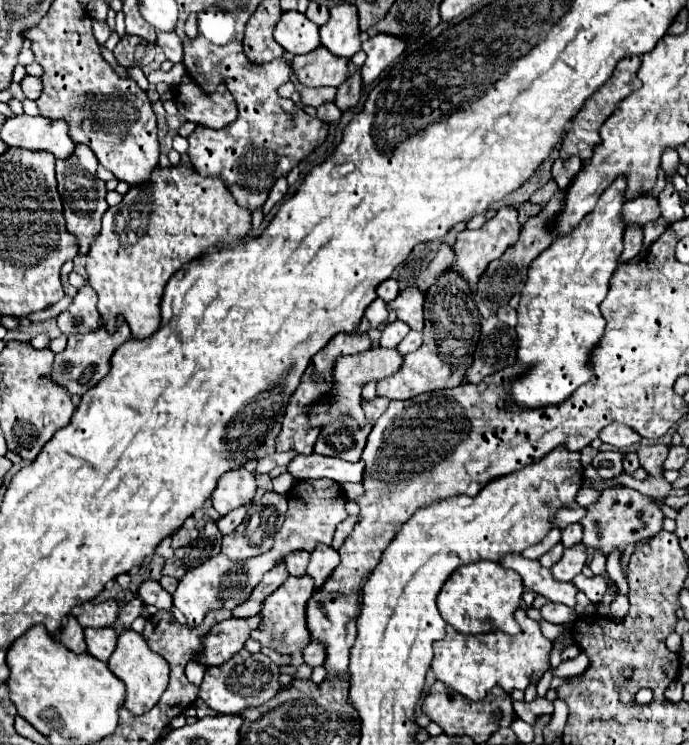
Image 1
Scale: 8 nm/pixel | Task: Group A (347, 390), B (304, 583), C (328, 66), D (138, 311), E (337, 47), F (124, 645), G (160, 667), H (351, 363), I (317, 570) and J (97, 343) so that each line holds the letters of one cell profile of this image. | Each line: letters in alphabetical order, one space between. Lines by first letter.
A H
B
C
D
E
F G
I
J

